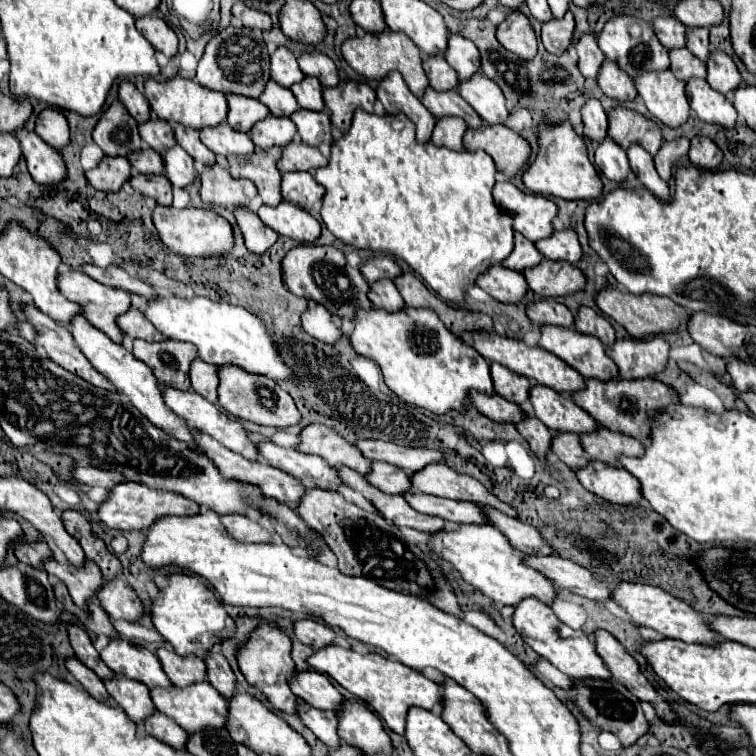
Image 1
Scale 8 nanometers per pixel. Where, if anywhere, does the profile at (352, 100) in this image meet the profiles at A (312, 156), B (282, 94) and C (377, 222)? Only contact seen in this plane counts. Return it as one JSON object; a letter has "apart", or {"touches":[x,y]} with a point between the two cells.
{"A":"apart","B":"apart","C":{"touches":[353,116]}}

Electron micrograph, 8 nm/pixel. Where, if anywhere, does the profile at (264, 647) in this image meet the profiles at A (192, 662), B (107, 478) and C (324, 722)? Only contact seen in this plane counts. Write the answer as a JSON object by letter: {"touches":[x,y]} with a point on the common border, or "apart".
{"A":"apart","B":"apart","C":{"touches":[296,707]}}

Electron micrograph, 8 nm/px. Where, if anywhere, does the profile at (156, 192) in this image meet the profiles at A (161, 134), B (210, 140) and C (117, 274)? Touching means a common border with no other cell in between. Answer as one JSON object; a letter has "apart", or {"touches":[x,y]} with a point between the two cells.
{"A":"apart","B":"apart","C":"apart"}

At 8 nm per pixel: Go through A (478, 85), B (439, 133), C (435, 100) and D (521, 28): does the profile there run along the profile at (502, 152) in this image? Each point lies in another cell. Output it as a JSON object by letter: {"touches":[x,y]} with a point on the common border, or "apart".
{"A":{"touches":[493,124]},"B":{"touches":[462,138]},"C":{"touches":[475,128]},"D":"apart"}

